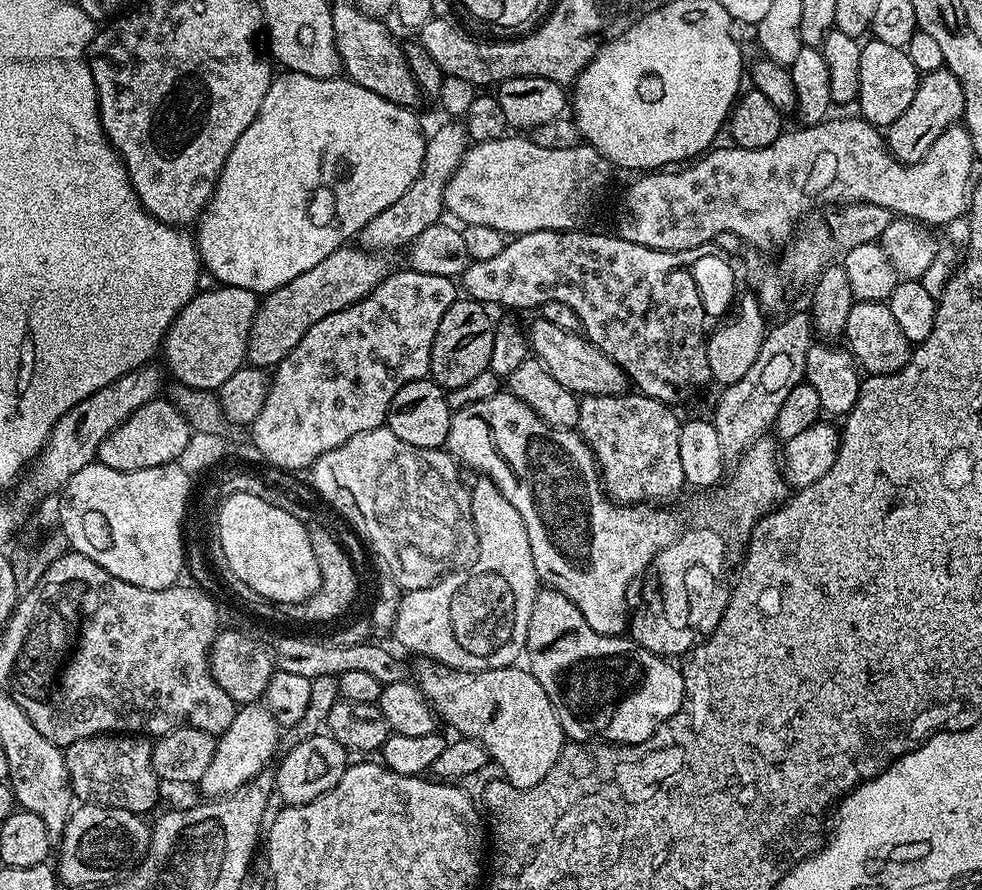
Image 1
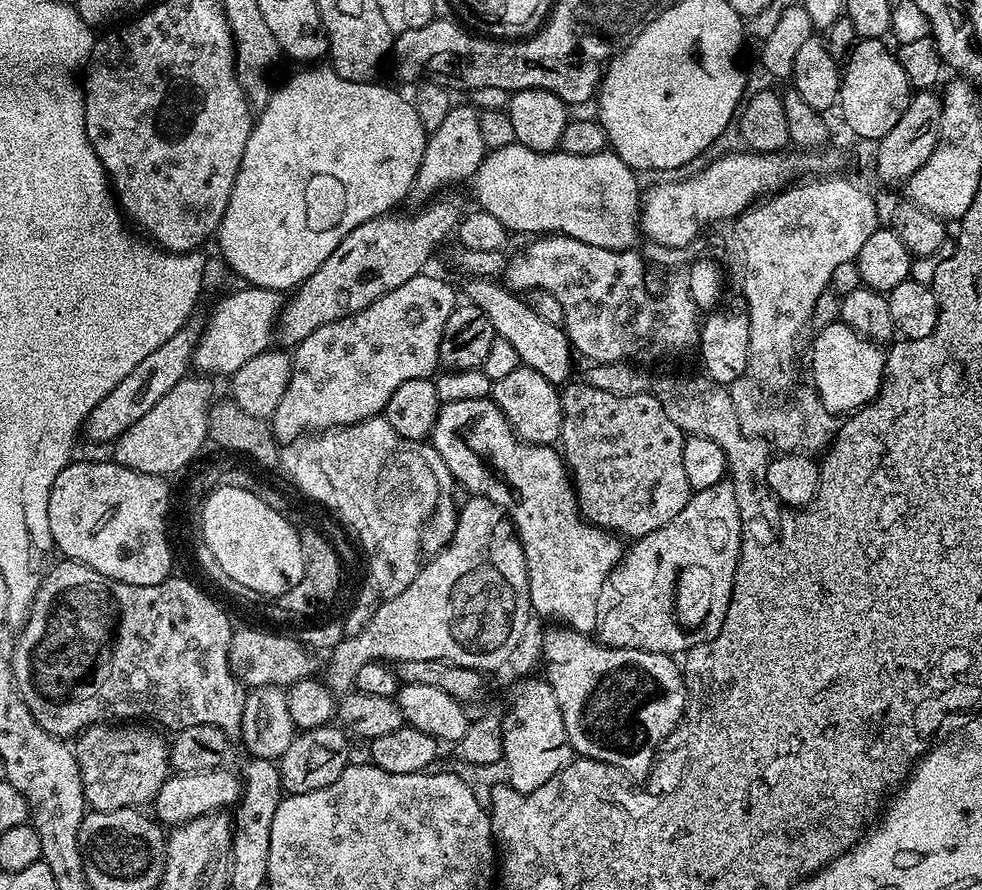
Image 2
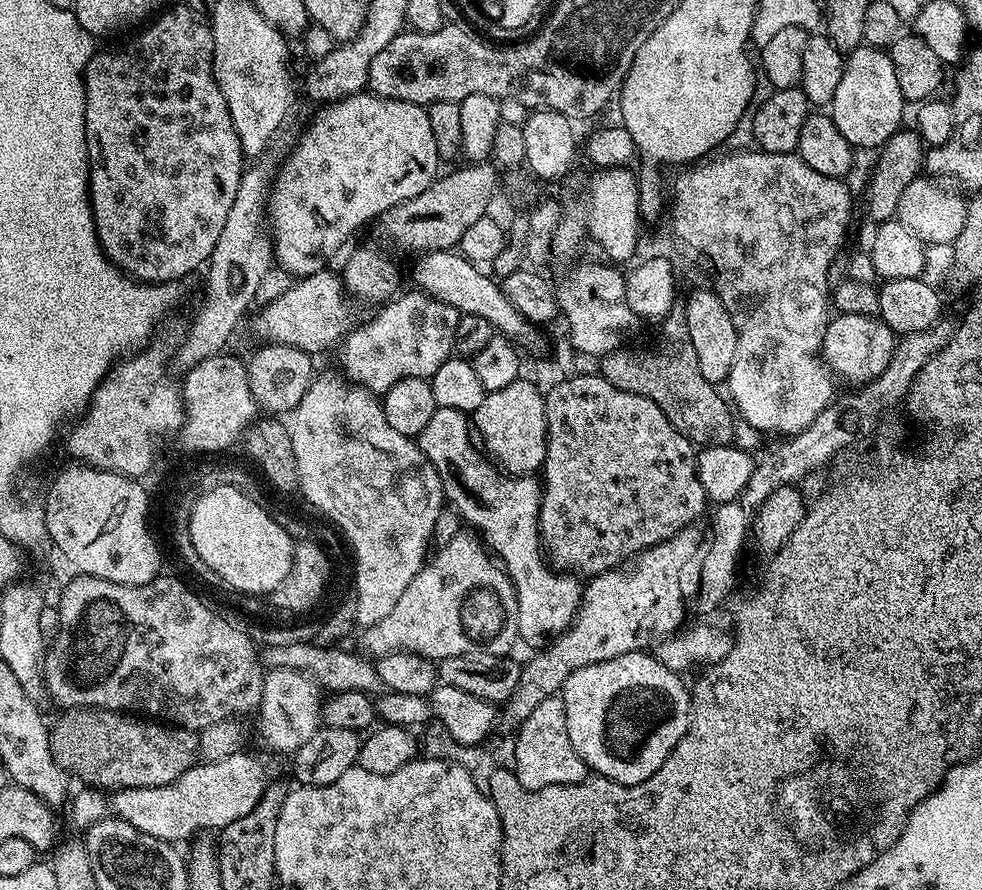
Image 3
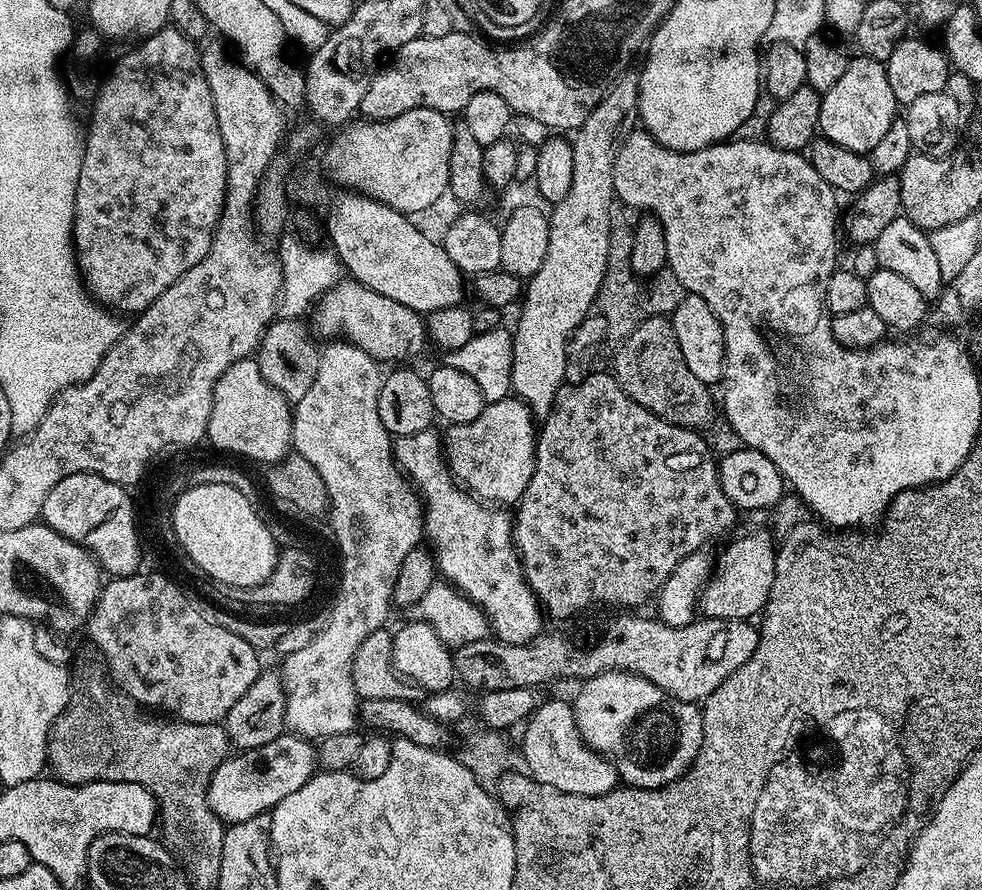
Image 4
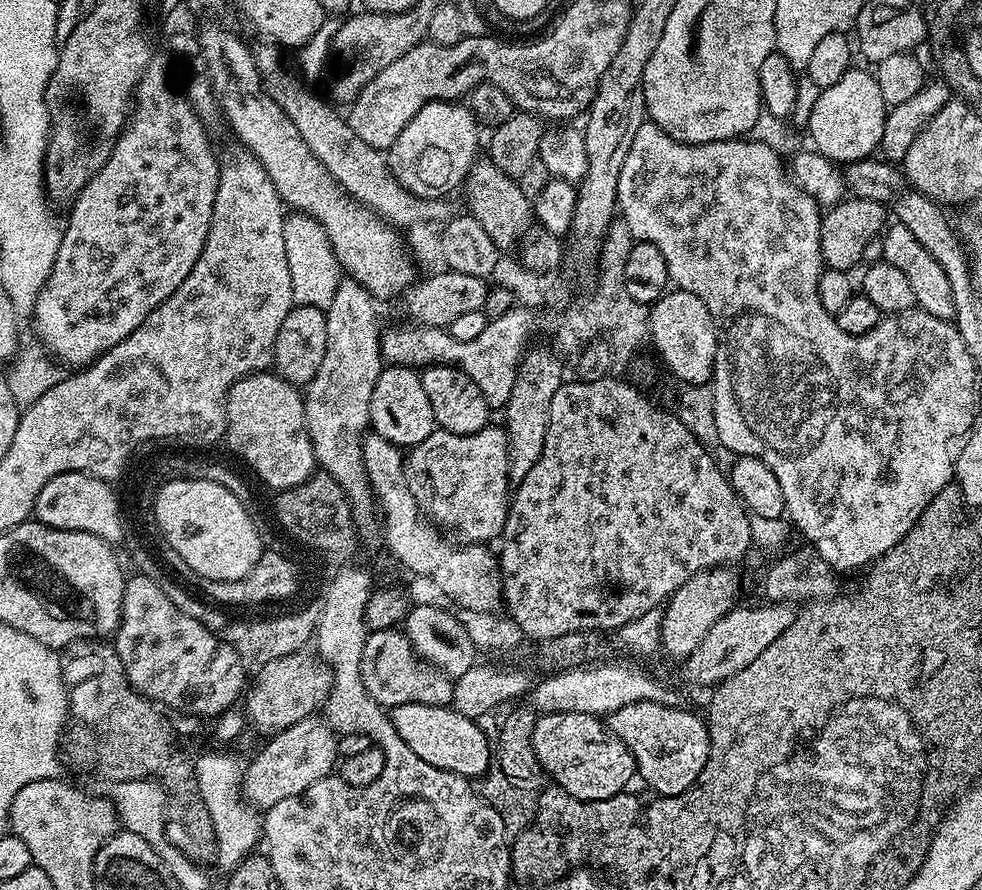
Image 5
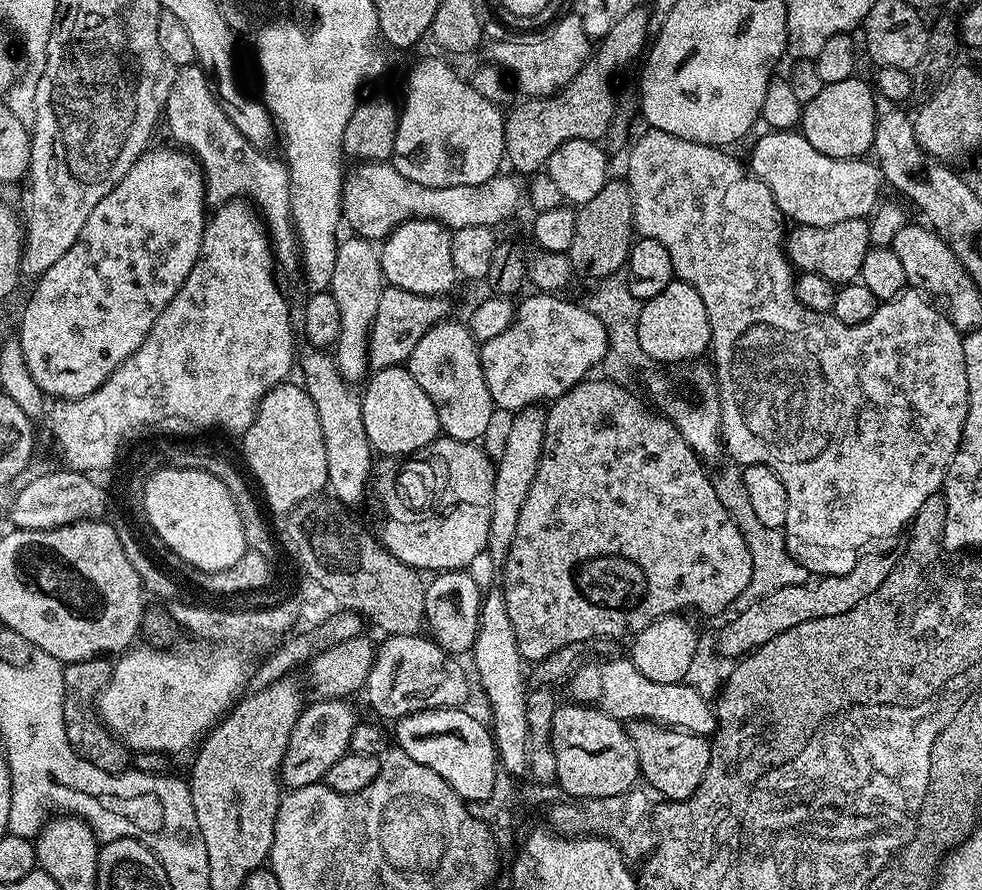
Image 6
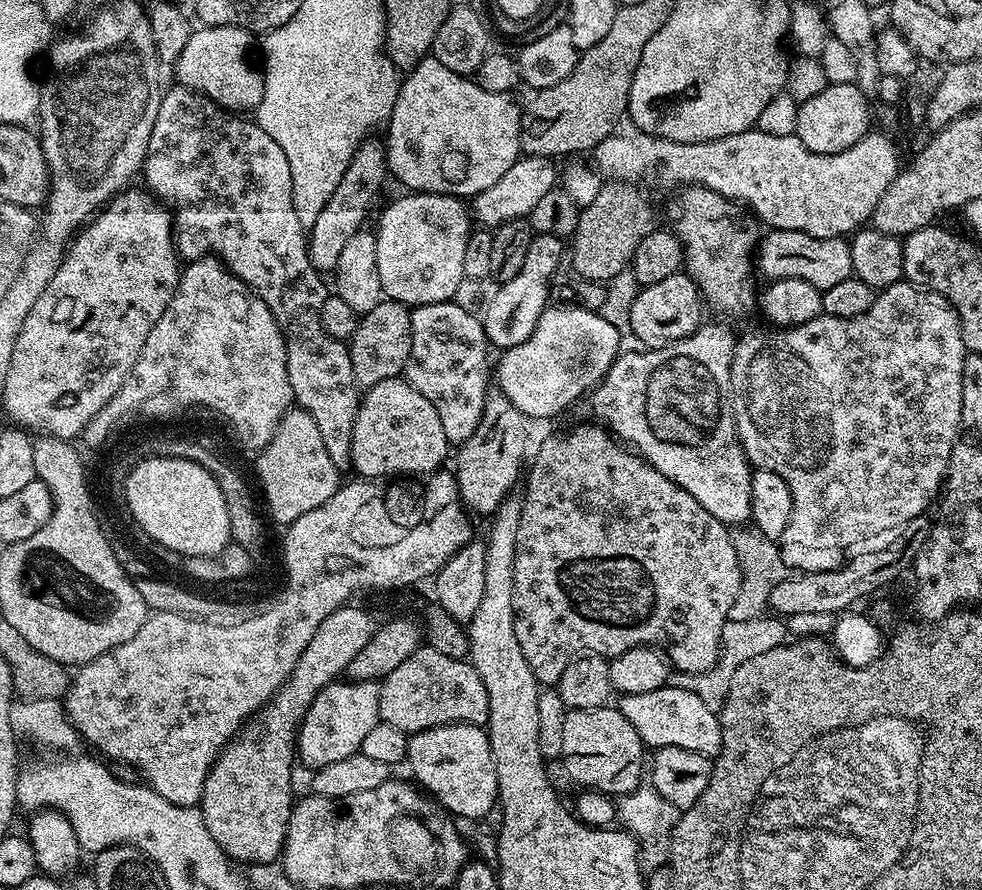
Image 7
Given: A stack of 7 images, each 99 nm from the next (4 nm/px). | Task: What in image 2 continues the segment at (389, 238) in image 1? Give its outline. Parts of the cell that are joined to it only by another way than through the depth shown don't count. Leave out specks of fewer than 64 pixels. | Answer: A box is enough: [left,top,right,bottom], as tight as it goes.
[414,102,486,201]

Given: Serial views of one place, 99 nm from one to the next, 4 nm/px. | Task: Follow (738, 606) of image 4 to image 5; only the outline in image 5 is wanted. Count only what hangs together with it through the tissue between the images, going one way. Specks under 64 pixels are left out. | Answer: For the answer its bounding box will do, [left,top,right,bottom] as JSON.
[660,566,740,658]

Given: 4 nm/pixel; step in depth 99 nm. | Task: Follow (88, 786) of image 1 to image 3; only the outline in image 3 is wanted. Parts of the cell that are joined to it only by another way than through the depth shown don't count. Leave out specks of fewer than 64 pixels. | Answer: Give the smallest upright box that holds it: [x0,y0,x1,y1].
[48,708,198,789]

